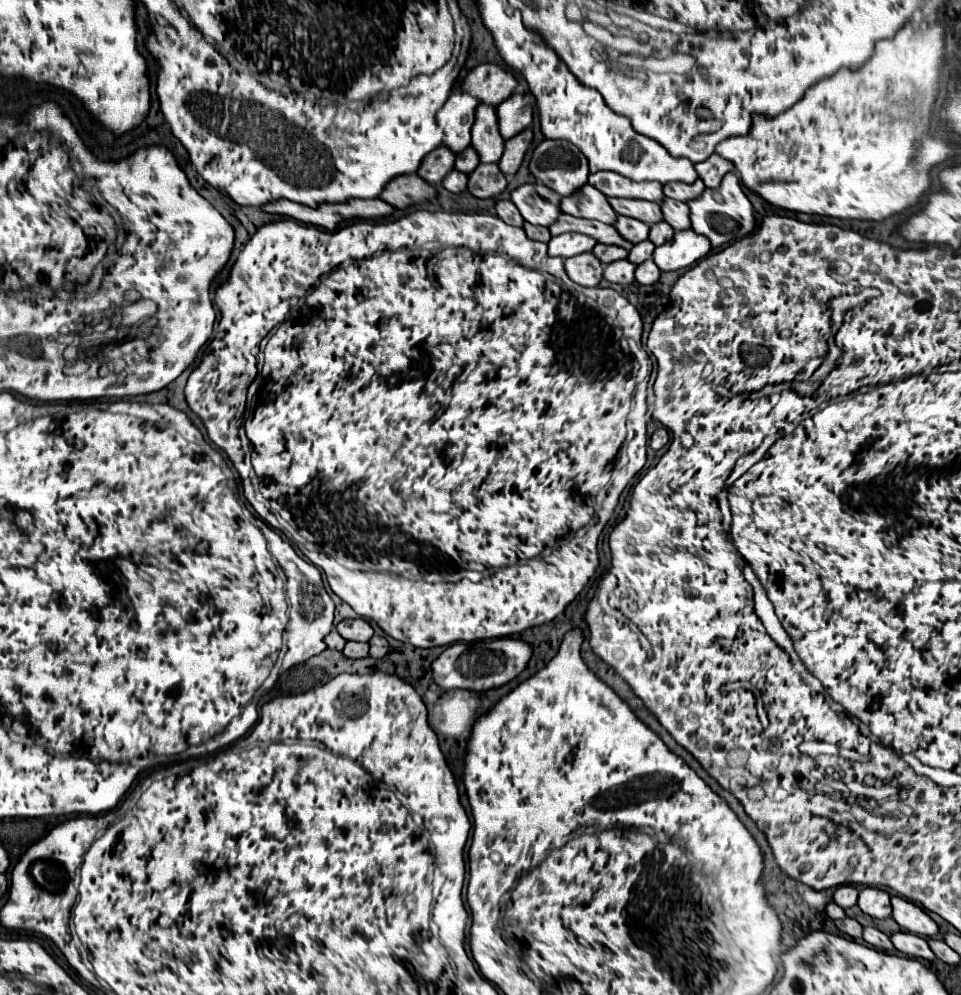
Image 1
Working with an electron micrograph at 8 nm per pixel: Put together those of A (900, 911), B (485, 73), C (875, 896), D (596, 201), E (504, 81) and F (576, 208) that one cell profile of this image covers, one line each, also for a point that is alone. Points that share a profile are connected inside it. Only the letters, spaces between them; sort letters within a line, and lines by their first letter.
A
B E
C
D F

